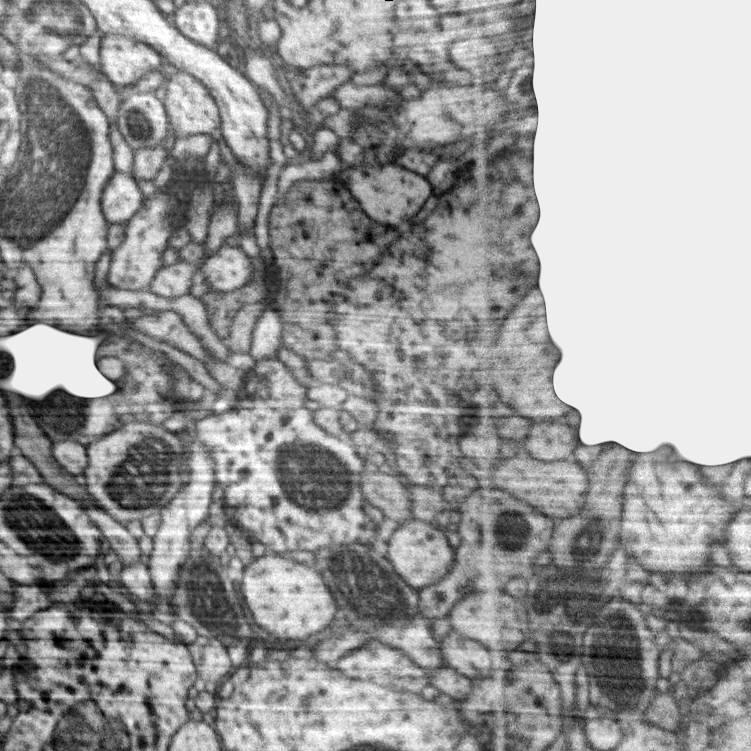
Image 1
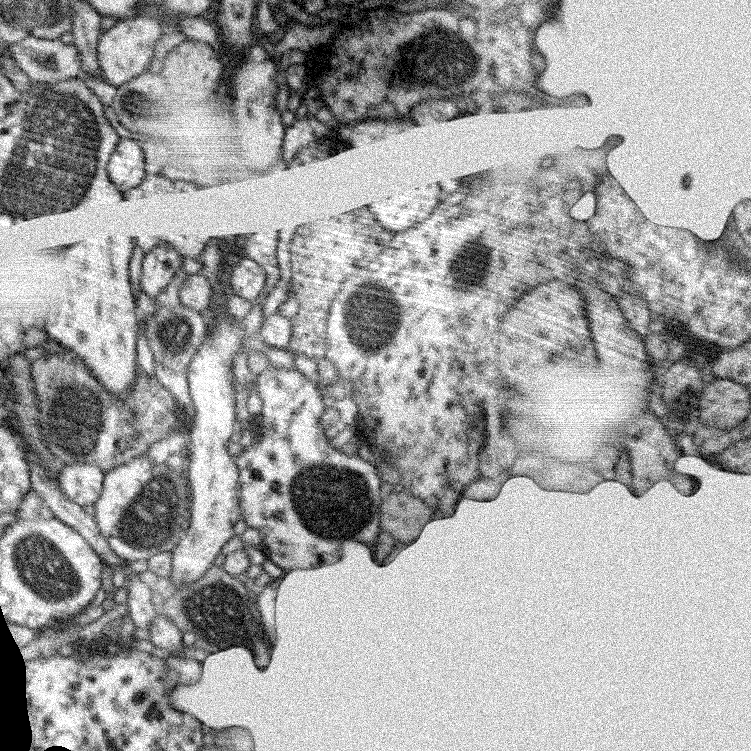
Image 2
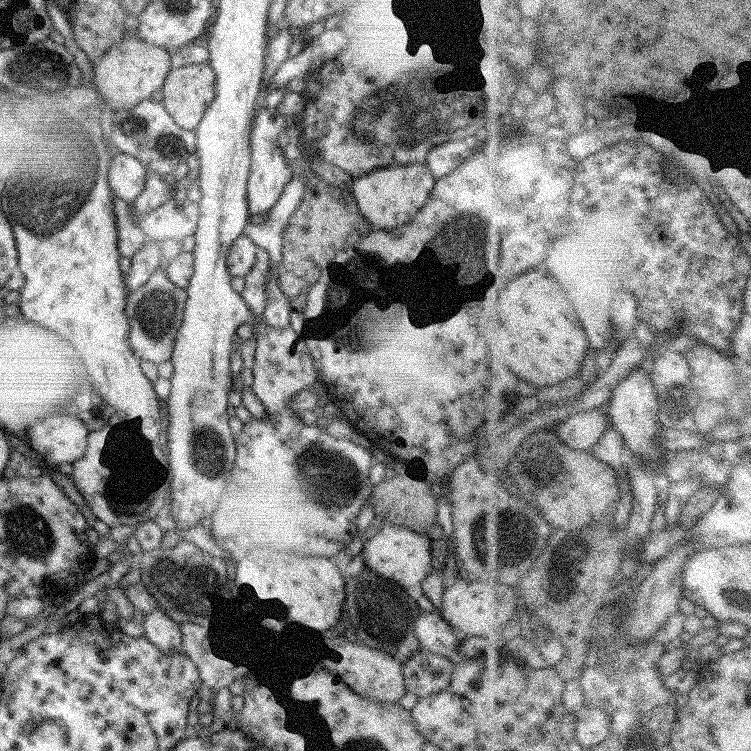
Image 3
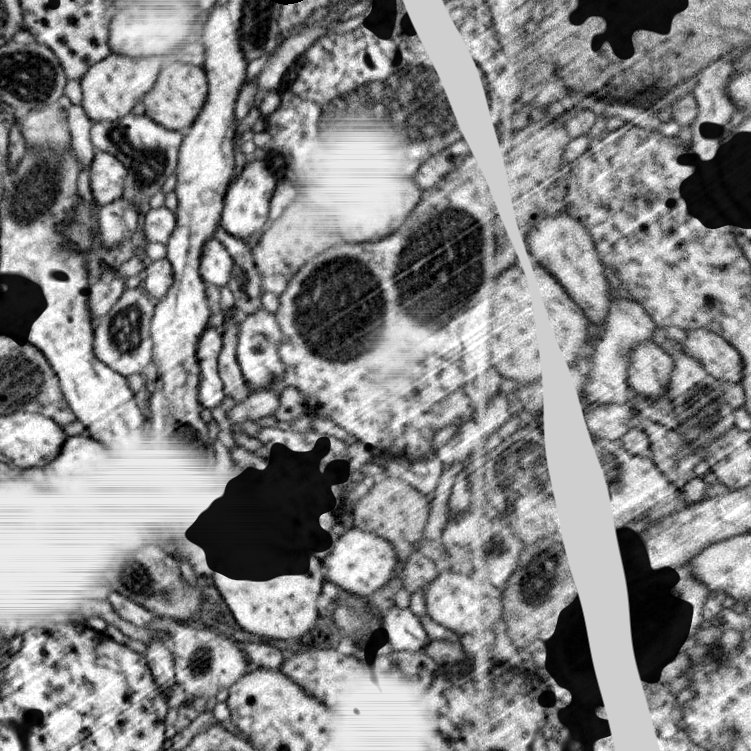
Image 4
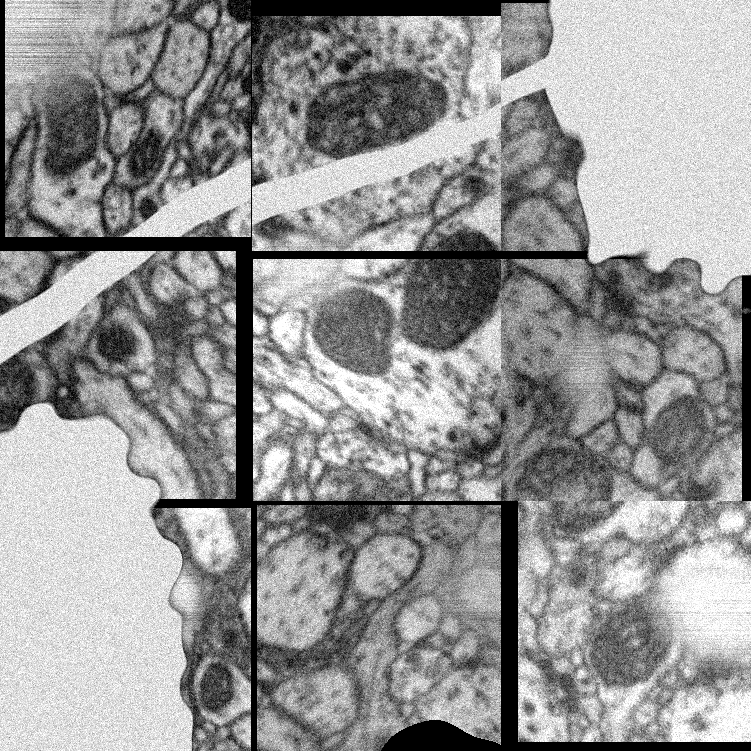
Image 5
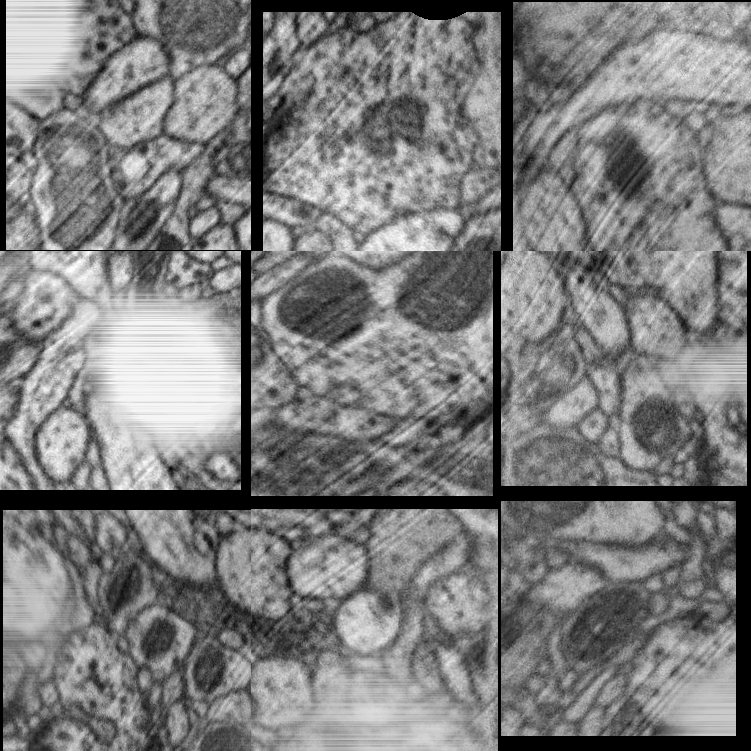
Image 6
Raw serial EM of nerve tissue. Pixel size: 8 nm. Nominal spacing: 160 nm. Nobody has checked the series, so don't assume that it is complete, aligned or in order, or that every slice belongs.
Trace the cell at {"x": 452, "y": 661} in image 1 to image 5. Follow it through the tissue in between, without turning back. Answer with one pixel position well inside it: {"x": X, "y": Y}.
{"x": 419, "y": 618}

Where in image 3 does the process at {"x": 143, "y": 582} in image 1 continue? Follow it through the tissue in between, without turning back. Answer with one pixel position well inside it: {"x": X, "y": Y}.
{"x": 160, "y": 628}

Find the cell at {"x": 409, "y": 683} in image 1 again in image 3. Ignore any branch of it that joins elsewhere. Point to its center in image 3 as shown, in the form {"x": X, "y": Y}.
{"x": 373, "y": 674}

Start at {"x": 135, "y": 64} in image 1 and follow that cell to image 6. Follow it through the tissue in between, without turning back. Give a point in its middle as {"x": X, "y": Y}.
{"x": 138, "y": 120}

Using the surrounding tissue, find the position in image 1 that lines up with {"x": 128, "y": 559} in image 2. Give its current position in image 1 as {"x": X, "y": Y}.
{"x": 116, "y": 520}

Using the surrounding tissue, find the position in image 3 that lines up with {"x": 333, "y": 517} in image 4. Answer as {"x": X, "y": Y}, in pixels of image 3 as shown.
{"x": 349, "y": 512}

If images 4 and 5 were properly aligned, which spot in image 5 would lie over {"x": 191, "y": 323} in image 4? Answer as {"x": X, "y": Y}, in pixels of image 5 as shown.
{"x": 197, "y": 327}

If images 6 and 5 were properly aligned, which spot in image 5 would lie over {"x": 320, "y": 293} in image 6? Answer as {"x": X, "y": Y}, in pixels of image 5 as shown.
{"x": 335, "y": 324}

